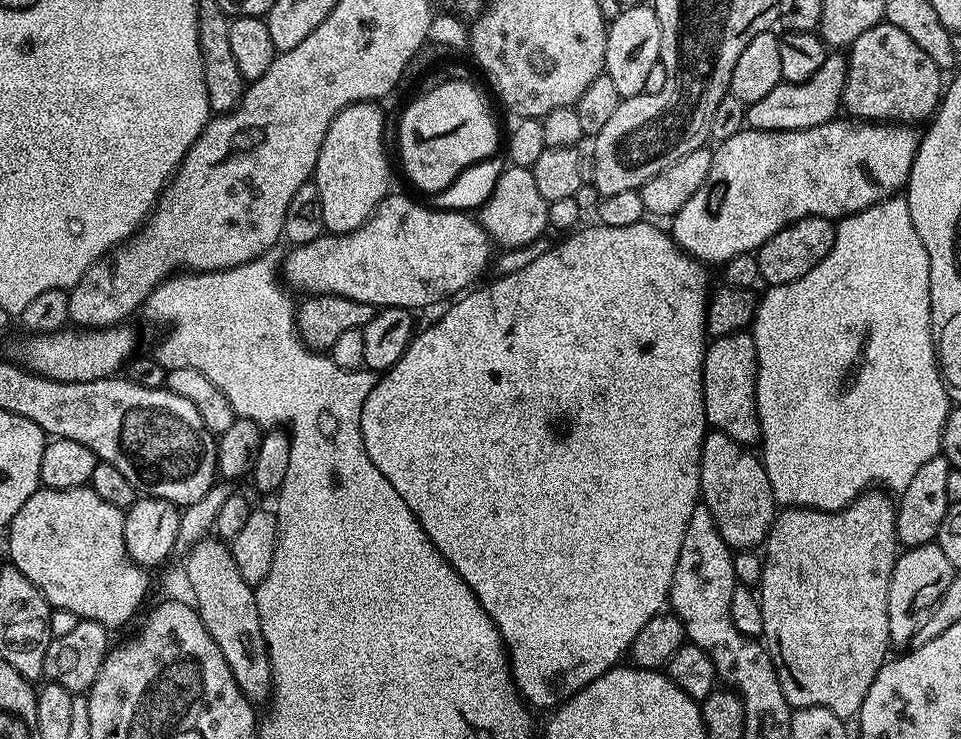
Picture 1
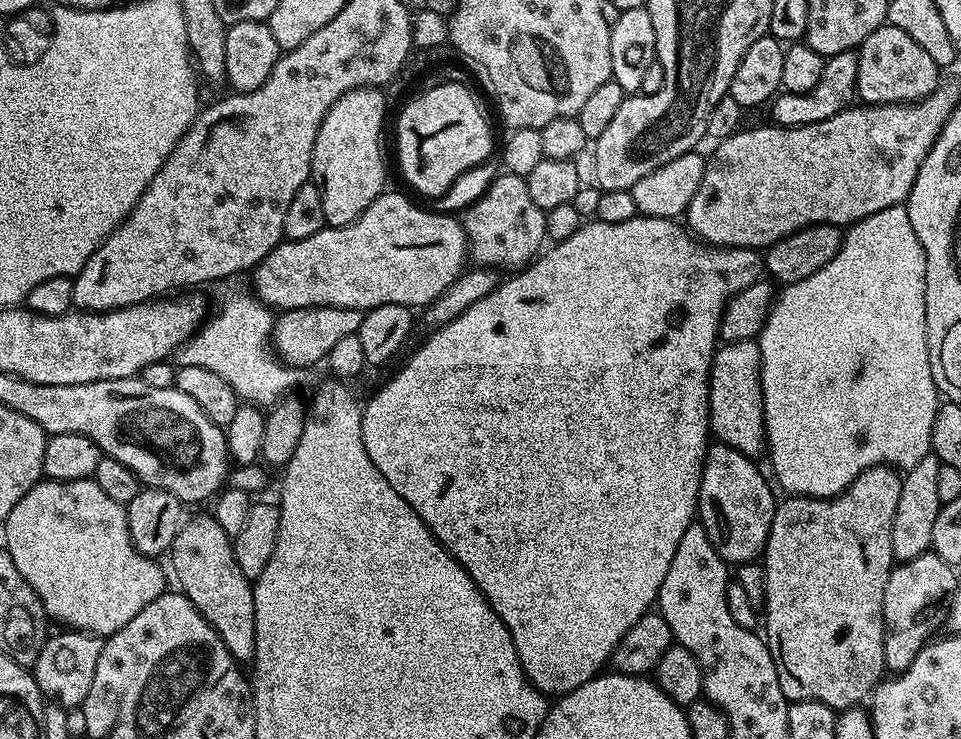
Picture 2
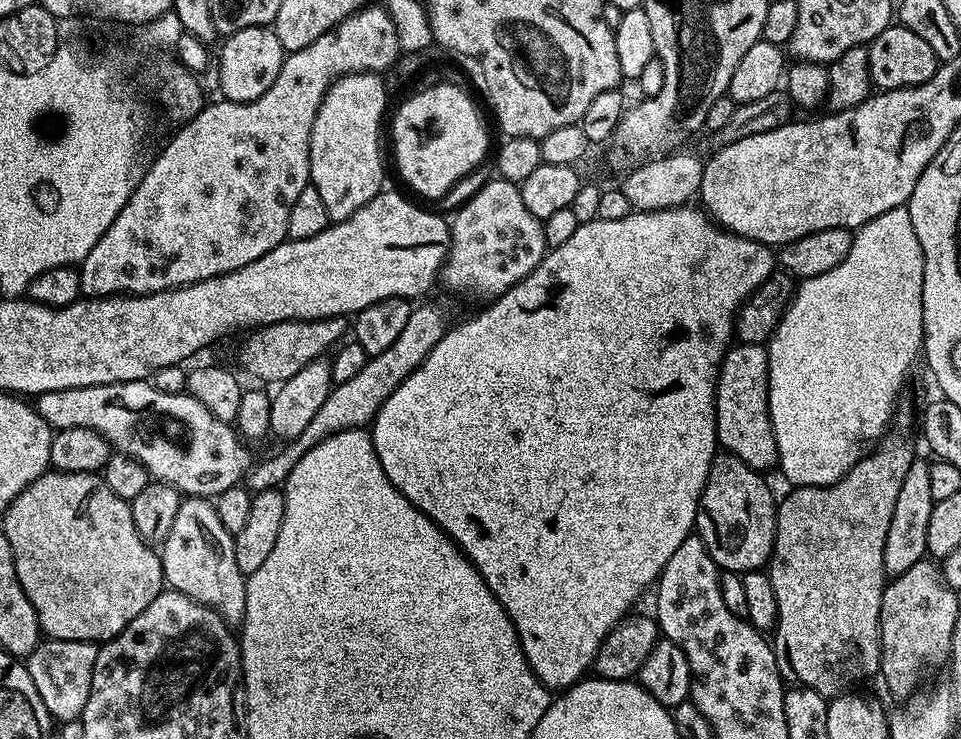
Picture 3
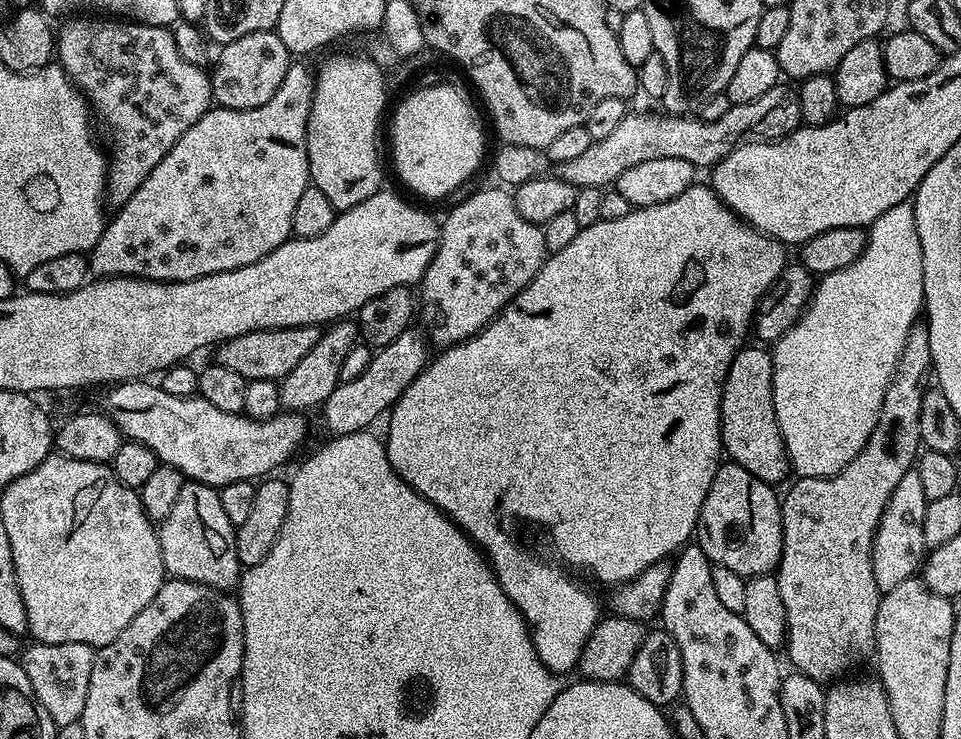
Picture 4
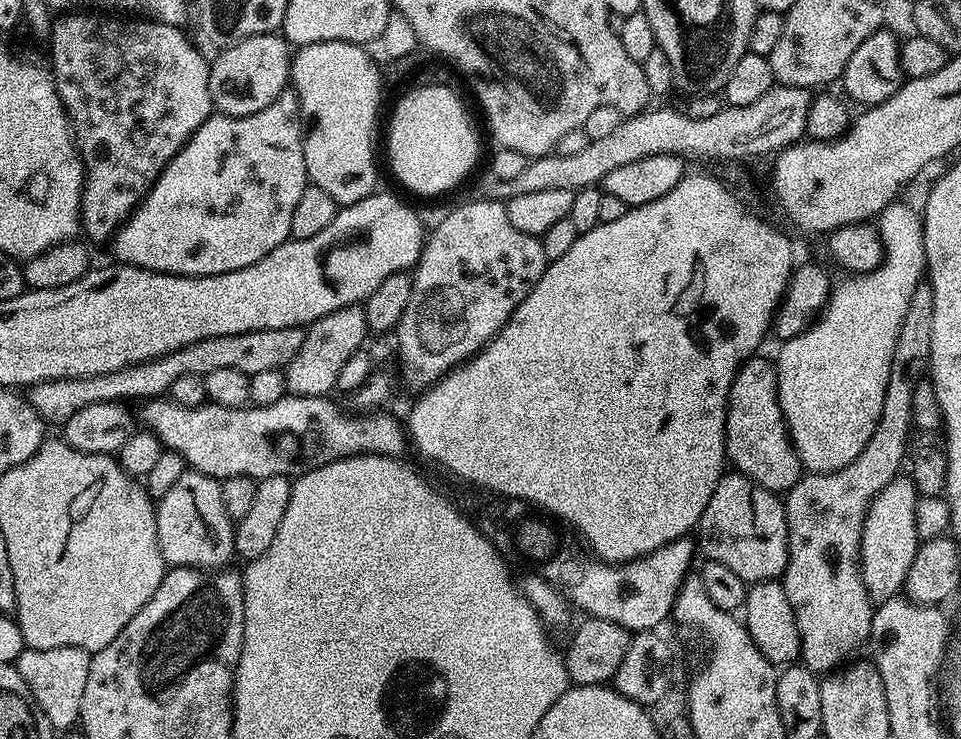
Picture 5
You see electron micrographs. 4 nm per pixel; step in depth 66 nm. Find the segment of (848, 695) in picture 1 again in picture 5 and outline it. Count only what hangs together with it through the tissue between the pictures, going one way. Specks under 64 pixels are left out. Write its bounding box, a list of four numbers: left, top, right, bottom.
[782,282,934,674]

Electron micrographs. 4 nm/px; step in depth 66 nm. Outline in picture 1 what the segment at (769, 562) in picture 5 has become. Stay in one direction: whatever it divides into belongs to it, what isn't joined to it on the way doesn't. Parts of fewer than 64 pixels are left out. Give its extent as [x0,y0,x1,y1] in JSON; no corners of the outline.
[700,430,778,550]

